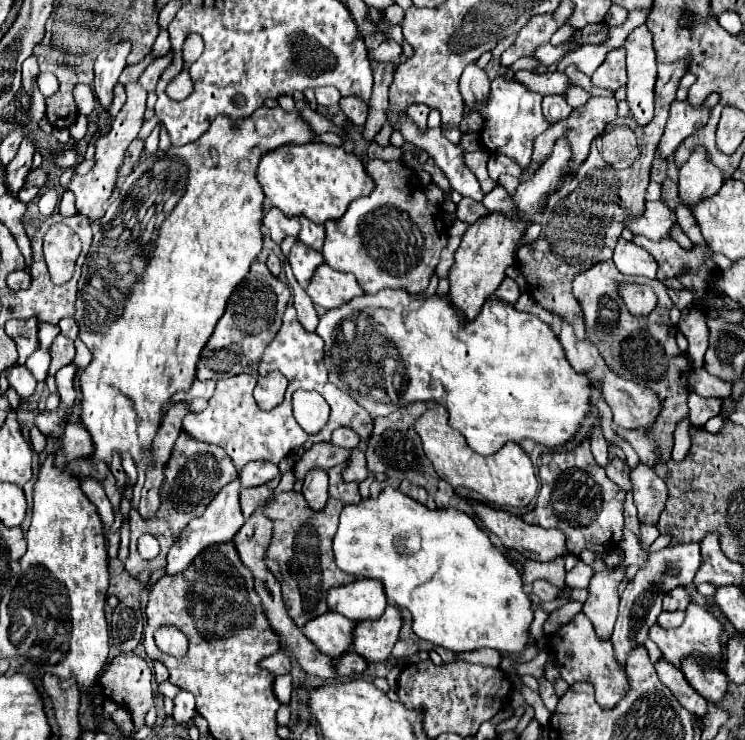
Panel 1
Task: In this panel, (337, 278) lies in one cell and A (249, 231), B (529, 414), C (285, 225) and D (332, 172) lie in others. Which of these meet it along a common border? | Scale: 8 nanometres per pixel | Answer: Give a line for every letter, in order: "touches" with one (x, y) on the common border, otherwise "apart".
A: apart
B: touches (347, 302)
C: apart
D: apart

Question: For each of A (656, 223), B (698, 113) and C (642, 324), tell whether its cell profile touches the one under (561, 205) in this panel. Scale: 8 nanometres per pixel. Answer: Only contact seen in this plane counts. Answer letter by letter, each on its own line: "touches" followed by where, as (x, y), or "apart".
A: touches (638, 216)
B: touches (664, 126)
C: touches (578, 274)

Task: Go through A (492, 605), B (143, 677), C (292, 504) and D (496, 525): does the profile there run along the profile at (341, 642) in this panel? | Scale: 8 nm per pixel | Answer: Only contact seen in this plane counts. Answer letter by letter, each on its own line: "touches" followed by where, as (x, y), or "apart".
A: apart
B: apart
C: touches (314, 618)
D: apart

